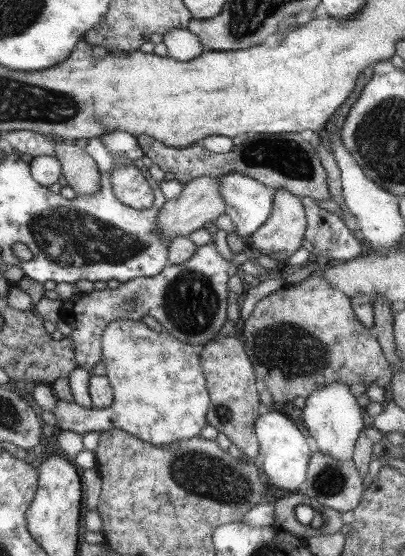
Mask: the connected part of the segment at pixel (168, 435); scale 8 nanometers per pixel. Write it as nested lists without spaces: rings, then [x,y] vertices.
[[[130,319],[110,321],[100,340],[105,376],[110,377],[110,385],[115,385],[114,403],[102,409],[86,409],[73,401],[57,400],[52,411],[57,429],[82,436],[115,427],[157,447],[192,440],[202,432],[210,403],[201,370],[201,347],[180,342],[164,330],[156,333],[140,320]]]

